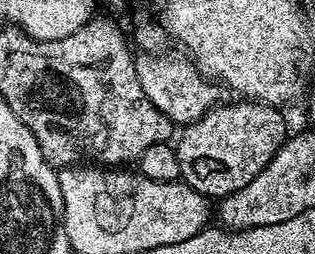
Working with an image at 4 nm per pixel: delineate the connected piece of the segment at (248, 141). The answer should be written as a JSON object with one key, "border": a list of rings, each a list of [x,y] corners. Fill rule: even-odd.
{"border":[[[238,99],[235,105],[214,105],[198,121],[185,126],[181,130],[182,138],[176,141],[181,180],[211,199],[221,199],[242,190],[268,165],[272,156],[276,155],[276,151],[280,151],[280,147],[286,141],[288,130],[282,113],[281,108],[249,99]]]}

